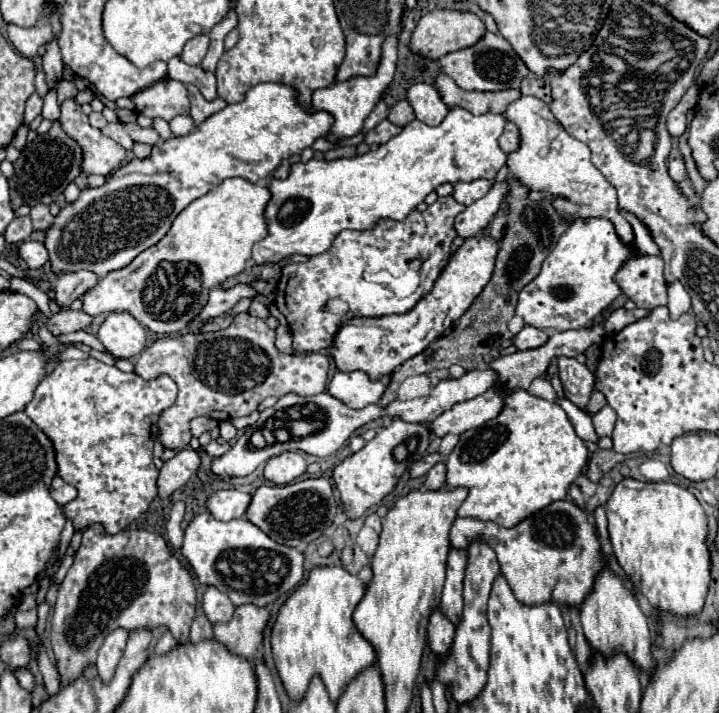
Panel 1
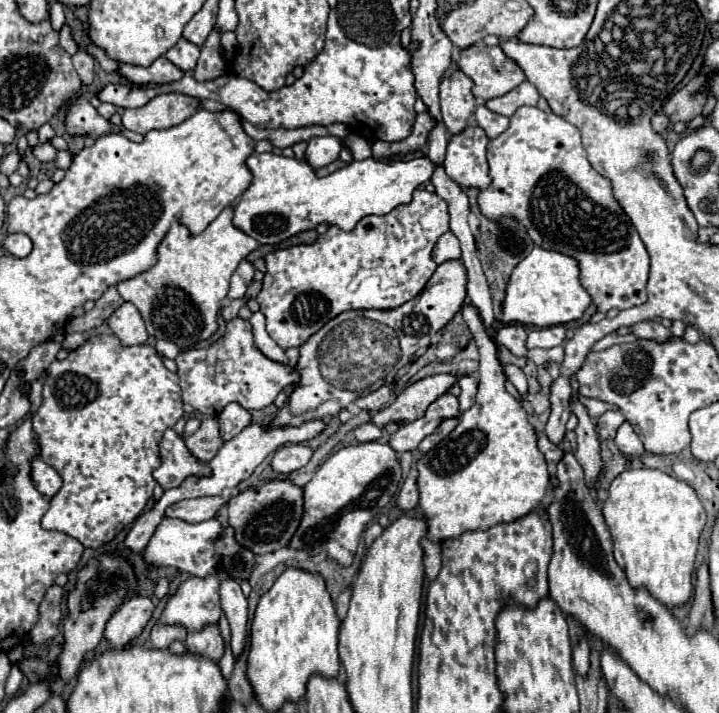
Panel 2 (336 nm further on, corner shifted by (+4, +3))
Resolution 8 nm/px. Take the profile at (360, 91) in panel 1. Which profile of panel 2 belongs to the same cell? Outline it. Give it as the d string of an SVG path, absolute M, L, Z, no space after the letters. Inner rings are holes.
M312 137L308 141L308 149L306 149L306 161L318 169L318 167L324 167L332 161L338 159L340 155L340 149L342 149L342 139L338 137Z

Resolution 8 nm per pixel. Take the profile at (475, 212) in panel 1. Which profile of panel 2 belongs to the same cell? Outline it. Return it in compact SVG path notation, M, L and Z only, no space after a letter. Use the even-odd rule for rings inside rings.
M446 231L438 239L438 243L436 243L434 251L432 251L432 259L436 263L444 263L448 259L460 259L460 241L452 231Z

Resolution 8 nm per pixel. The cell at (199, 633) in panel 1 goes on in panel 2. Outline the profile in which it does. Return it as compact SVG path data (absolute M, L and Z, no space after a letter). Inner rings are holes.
M156 623L152 629L152 635L150 635L150 641L152 641L152 647L166 649L176 639L184 641L186 635L188 635L188 631L182 625L160 625L160 623Z

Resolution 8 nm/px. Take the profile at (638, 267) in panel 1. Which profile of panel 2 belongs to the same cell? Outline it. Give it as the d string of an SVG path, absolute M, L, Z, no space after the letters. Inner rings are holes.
M520 107L512 117L510 117L510 127L498 135L496 139L492 139L488 143L488 165L490 165L490 177L492 177L492 183L480 191L478 195L478 205L480 205L480 211L488 217L488 219L494 219L498 221L500 217L516 217L526 229L528 229L528 235L530 239L538 245L538 247L544 247L544 249L552 249L552 251L560 251L564 255L572 255L578 263L580 263L580 281L584 285L584 289L590 293L592 297L592 303L598 307L598 311L606 313L608 309L616 307L616 309L630 309L630 307L636 307L636 305L642 305L646 301L646 281L648 281L648 267L650 267L650 259L648 259L648 251L644 247L644 243L640 241L640 235L638 231L634 229L634 225L630 223L630 219L626 221L626 213L622 211L622 207L618 205L618 201L612 197L612 189L610 189L610 183L608 179L604 179L602 175L598 175L588 159L586 159L586 151L580 143L580 131L568 123L564 117L552 113L552 111L540 111L538 107Z

